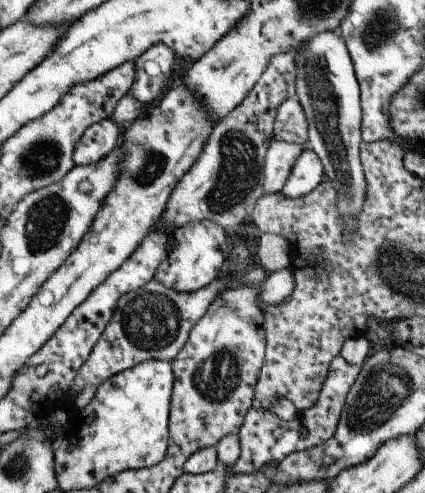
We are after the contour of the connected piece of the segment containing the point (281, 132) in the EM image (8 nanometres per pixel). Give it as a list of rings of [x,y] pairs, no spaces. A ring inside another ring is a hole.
[[[285,99],[276,110],[272,126],[273,139],[304,141],[307,121],[298,100]]]

